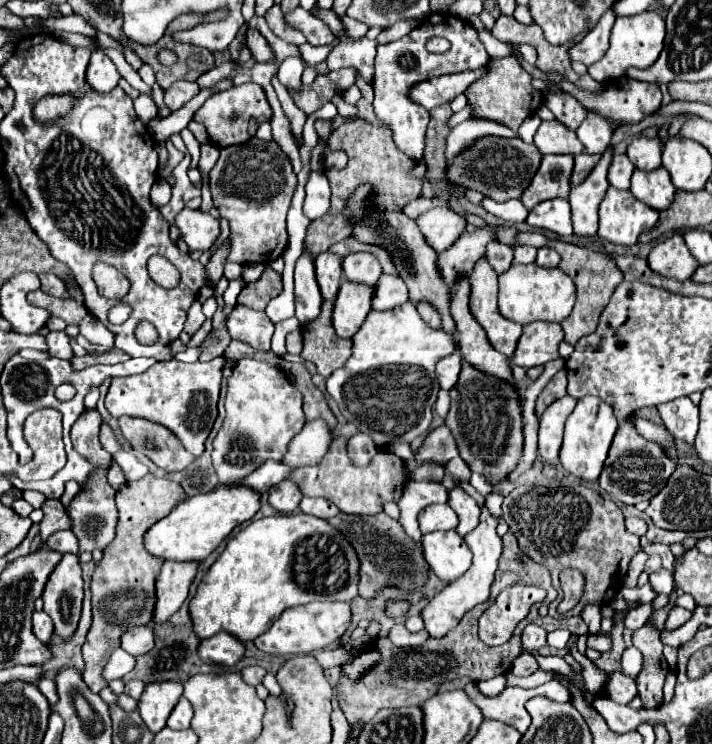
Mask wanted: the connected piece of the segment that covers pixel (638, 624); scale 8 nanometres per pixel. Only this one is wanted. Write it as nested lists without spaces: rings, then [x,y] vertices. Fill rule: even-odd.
[[[651,602],[630,610],[624,620],[625,628],[631,631],[641,628],[649,620],[653,612]]]

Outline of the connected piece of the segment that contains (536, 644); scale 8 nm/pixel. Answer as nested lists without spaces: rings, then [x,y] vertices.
[[[530,625],[524,629],[524,635],[522,635],[522,647],[526,651],[538,651],[540,647],[546,645],[546,629],[540,627],[540,625]]]

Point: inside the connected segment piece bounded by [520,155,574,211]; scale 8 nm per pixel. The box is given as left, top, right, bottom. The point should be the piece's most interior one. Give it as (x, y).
(553, 178)

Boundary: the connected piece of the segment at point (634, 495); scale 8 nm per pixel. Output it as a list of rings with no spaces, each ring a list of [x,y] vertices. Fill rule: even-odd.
[[[620,421],[620,427],[616,431],[616,437],[608,453],[608,461],[604,463],[604,469],[598,481],[600,481],[600,487],[614,501],[622,501],[624,505],[636,505],[640,501],[650,501],[666,485],[674,469],[676,469],[676,463],[668,459],[658,445],[642,439],[628,421]]]

